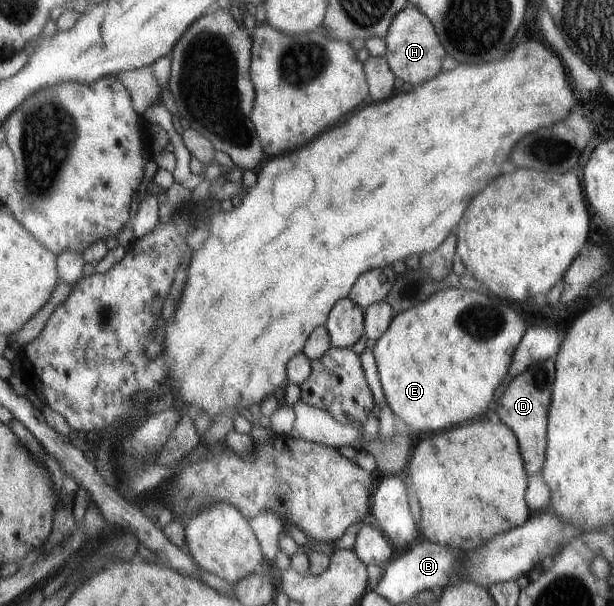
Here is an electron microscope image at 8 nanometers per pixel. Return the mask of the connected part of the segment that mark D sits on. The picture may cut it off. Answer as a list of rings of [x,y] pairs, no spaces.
[[[554,359],[537,362],[520,376],[508,383],[508,387],[496,403],[496,413],[517,437],[520,455],[526,473],[540,476],[547,445],[547,415],[551,404],[553,381],[555,380]]]

